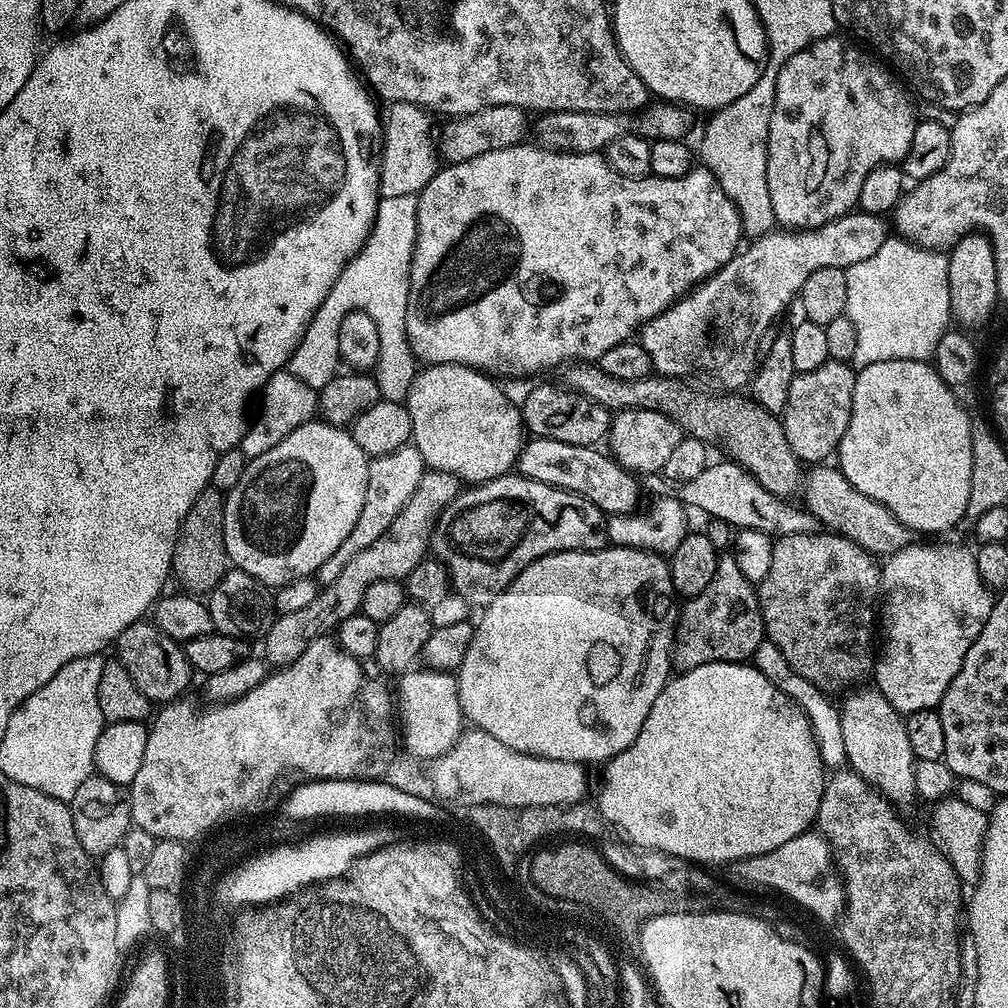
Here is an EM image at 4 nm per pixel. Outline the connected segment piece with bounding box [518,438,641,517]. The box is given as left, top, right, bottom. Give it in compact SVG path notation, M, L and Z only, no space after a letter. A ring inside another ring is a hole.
M532 438L525 443L520 450L518 461L518 472L521 476L528 477L529 480L537 480L543 484L549 484L555 488L564 488L568 492L576 492L580 496L585 496L594 506L598 506L609 517L626 516L635 513L641 507L640 504L640 484L635 475L627 468L622 467L619 462L613 460L607 451L599 452L599 447L593 446L570 446L570 442L554 442L550 438Z

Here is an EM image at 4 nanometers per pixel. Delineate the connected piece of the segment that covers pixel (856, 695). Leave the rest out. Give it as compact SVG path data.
M864 690L853 691L840 708L847 767L893 802L899 801L899 796L915 797L914 766L917 759L910 750L904 716L894 710L890 702L886 702L882 693L875 690L860 691Z

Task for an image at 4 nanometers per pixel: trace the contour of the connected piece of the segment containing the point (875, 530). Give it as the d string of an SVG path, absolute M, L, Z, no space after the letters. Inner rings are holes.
M812 466L807 469L802 480L804 490L803 507L820 520L821 525L829 533L845 536L850 542L862 546L873 557L887 558L899 548L905 548L910 542L910 530L886 506L874 502L862 490L855 488L845 478L839 467L824 468L828 466Z

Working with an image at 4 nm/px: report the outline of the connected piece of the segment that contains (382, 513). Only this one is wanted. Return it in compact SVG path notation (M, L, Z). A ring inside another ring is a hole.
M405 446L394 450L385 456L373 456L368 462L368 481L366 482L366 502L362 502L362 514L358 514L358 522L354 522L354 530L346 534L346 542L322 562L322 566L314 574L317 585L327 586L332 584L342 574L342 569L347 566L361 550L378 542L382 534L390 527L390 522L398 518L398 510L410 502L410 494L418 490L418 482L424 477L426 465L422 454L414 446Z

